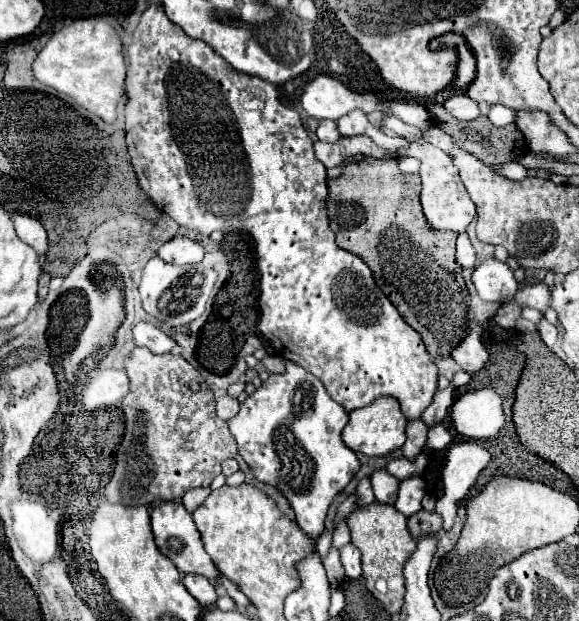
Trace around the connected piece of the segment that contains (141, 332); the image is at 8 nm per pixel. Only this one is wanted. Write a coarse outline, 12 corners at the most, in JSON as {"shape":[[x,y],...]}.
{"shape":[[150,322],[132,330],[136,346],[170,352],[176,344]]}

